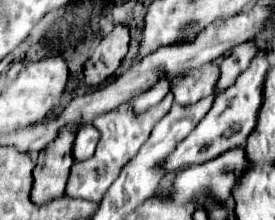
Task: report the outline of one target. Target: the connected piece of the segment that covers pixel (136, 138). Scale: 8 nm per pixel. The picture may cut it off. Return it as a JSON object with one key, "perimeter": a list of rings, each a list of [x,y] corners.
{"perimeter":[[[169,93],[159,105],[151,107],[149,111],[141,113],[141,115],[133,115],[131,105],[121,105],[115,111],[97,117],[93,123],[99,127],[101,131],[101,143],[97,145],[97,151],[93,155],[93,159],[87,159],[85,163],[75,163],[71,167],[69,173],[69,181],[67,181],[67,195],[71,197],[79,197],[79,199],[89,199],[89,201],[101,201],[105,191],[111,187],[113,179],[117,179],[117,175],[121,173],[121,167],[133,159],[133,155],[137,155],[137,151],[141,149],[141,145],[147,141],[147,137],[151,135],[155,123],[171,109],[173,103],[173,95]]]}

